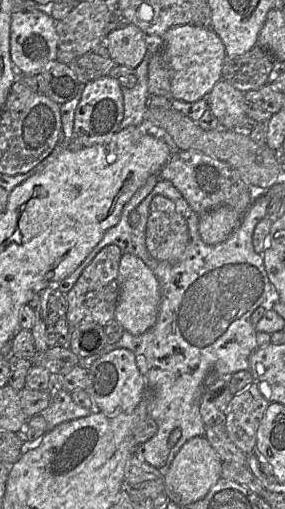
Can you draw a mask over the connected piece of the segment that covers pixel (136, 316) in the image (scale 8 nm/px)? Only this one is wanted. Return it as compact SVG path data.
M124 253L119 266L119 299L115 320L129 333L141 335L156 323L160 301L160 285L153 271L139 257Z

